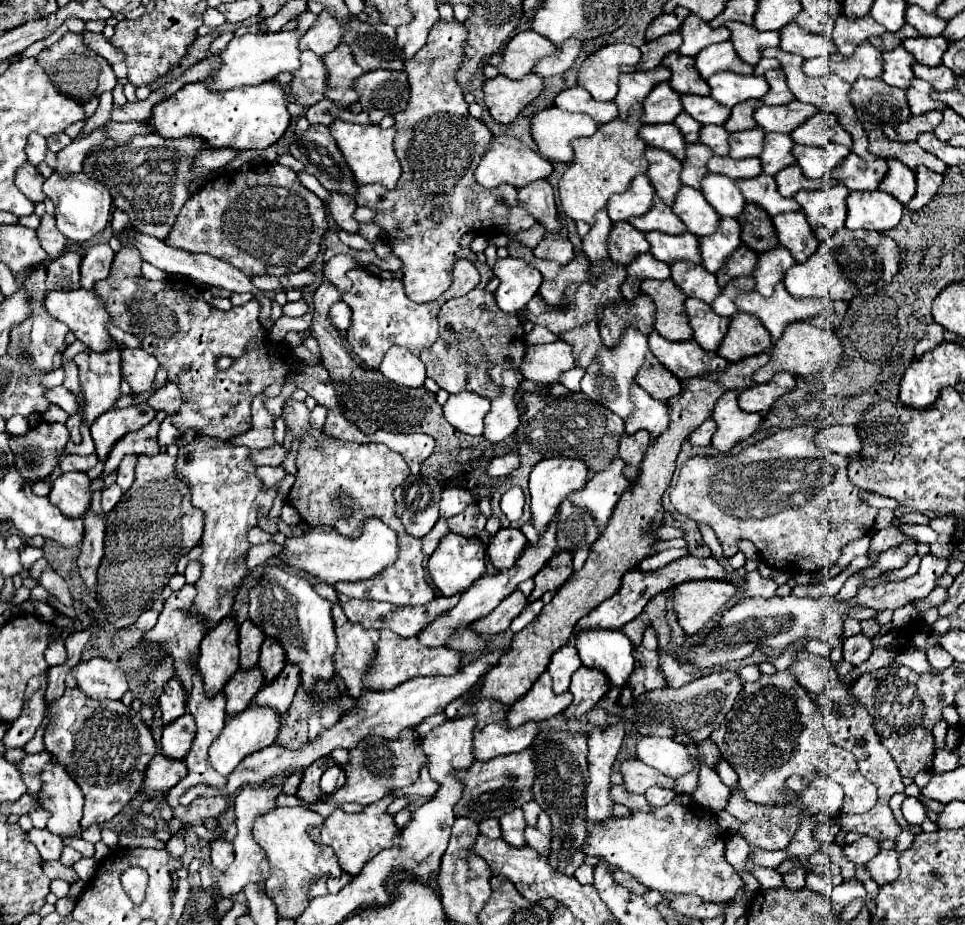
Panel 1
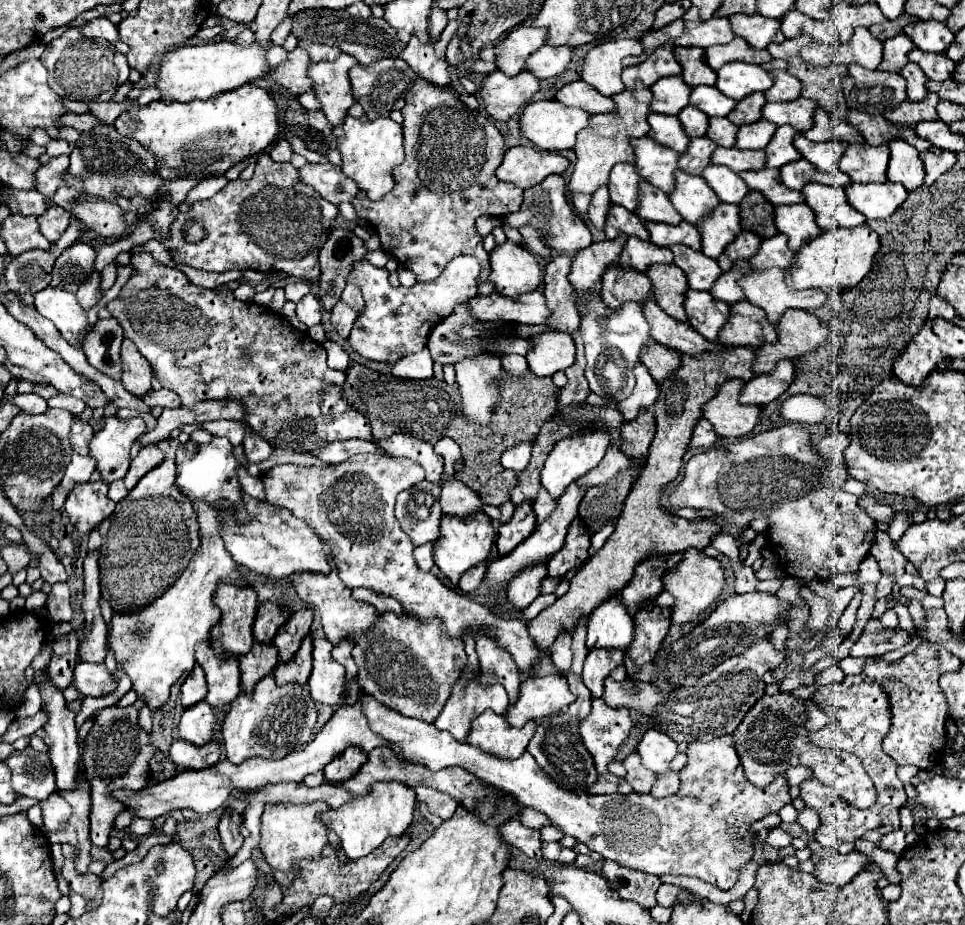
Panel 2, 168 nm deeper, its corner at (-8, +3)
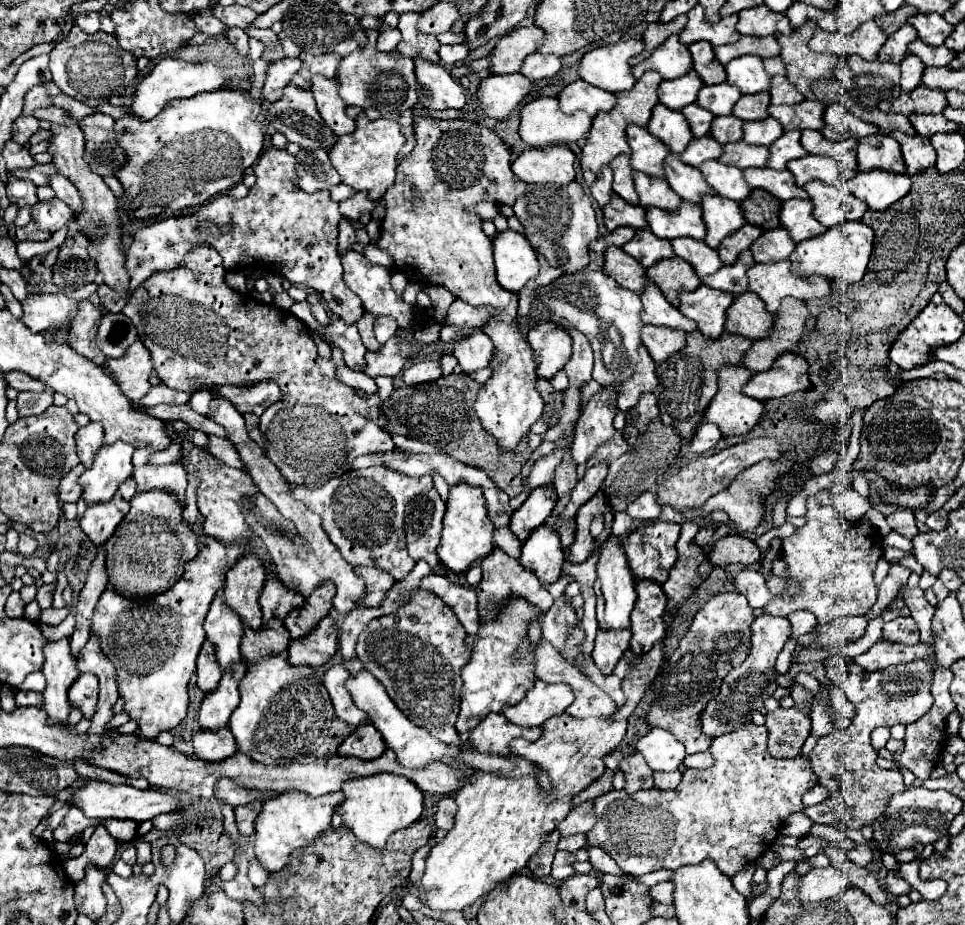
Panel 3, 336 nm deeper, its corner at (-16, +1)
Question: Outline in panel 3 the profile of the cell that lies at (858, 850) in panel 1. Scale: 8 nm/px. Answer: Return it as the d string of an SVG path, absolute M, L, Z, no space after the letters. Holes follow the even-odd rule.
M834 865L824 869L812 869L802 877L800 899L804 901L822 901L842 895L850 887L850 879Z

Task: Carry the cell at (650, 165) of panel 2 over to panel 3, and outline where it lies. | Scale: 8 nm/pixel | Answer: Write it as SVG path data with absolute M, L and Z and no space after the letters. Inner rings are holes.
M628 125L626 135L632 149L630 155L632 167L650 177L664 177L664 161L670 155L668 147L664 147L664 143L660 143L644 127Z

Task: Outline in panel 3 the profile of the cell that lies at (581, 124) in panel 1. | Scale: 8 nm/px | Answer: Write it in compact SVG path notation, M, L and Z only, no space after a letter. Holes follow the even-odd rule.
M540 97L530 103L526 103L520 109L520 137L530 145L530 147L550 147L550 145L570 145L580 141L582 137L588 135L592 127L592 117L586 115L584 111L576 111L576 115L564 115L560 111L558 99L556 97Z

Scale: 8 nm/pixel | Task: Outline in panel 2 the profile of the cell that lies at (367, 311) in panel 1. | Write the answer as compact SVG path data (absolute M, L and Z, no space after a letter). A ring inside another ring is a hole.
M460 255L446 265L444 273L436 277L436 281L416 283L410 289L406 287L394 289L388 281L388 269L384 267L378 269L370 265L366 259L356 261L346 281L358 285L366 301L366 307L362 311L362 317L358 317L352 327L352 333L348 337L350 347L366 359L384 361L384 363L394 363L404 355L418 353L420 349L424 349L426 339L436 323L452 315L452 309L460 301L466 301L478 295L478 289L476 289L478 275L480 275L478 259L470 255Z

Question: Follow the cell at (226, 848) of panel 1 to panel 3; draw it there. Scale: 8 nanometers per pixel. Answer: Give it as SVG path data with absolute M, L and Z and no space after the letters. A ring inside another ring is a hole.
M250 803L250 805L234 809L236 825L238 825L240 835L244 835L244 837L254 835L254 823L256 823L256 817L260 815L260 809L262 809L260 803Z

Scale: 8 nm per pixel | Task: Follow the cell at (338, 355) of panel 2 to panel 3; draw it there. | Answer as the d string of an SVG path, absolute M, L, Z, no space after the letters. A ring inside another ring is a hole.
M375 319L374 334L380 345L384 345L396 331L398 329L396 329L396 325L390 319Z

